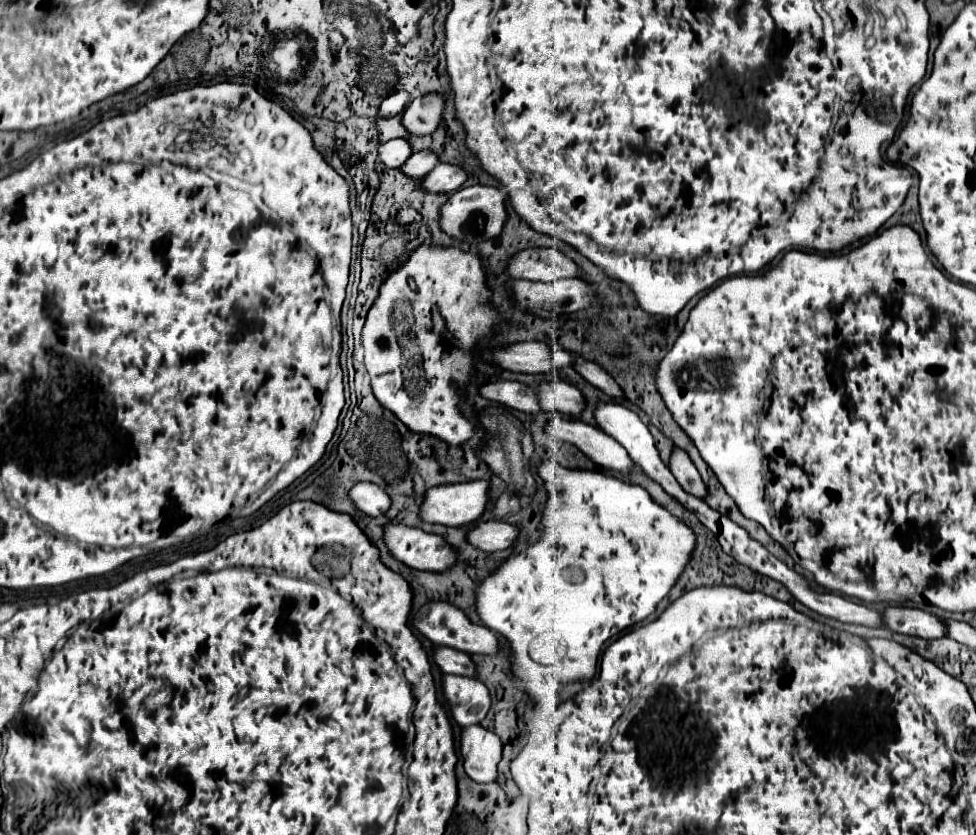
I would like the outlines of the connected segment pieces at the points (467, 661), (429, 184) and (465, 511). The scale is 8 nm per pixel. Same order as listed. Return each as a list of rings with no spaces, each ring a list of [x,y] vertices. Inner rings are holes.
[[[434,647],[434,655],[432,655],[434,663],[444,671],[444,673],[454,673],[454,675],[466,675],[466,677],[474,677],[476,675],[476,667],[472,663],[472,659],[452,647]]]
[[[440,163],[422,177],[420,187],[432,193],[452,193],[464,183],[464,179],[466,179],[466,173],[460,167]]]
[[[446,483],[426,489],[418,517],[426,523],[440,525],[466,525],[476,521],[488,503],[488,483]]]

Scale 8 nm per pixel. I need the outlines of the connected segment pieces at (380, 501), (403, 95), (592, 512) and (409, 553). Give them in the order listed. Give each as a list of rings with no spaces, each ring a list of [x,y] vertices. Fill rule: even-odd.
[[[368,481],[356,483],[348,491],[348,497],[362,513],[366,513],[370,517],[378,517],[384,511],[388,511],[388,507],[390,507],[390,497],[386,495],[386,491],[382,487],[378,487],[376,483],[368,483]]]
[[[396,91],[390,93],[378,107],[378,113],[382,113],[382,117],[394,117],[398,113],[402,113],[402,107],[408,103],[408,93],[406,91]]]
[[[548,455],[546,459],[542,459],[538,463],[538,475],[544,479],[546,489],[548,489],[548,501],[546,501],[546,509],[542,511],[542,521],[540,521],[542,527],[544,527],[544,535],[534,545],[522,549],[520,553],[510,555],[508,559],[504,559],[502,565],[496,571],[492,571],[490,575],[486,575],[482,579],[482,583],[478,583],[478,587],[474,589],[474,595],[476,595],[476,613],[478,613],[480,621],[482,621],[482,625],[488,627],[488,629],[492,629],[492,631],[496,631],[496,633],[500,633],[510,643],[512,655],[510,655],[508,675],[510,675],[512,683],[520,691],[524,691],[528,697],[532,697],[532,701],[540,709],[550,711],[551,713],[556,710],[558,705],[557,694],[553,695],[553,691],[556,693],[557,684],[574,683],[574,681],[590,681],[594,677],[594,667],[596,667],[598,655],[602,651],[602,645],[610,637],[618,635],[622,629],[632,627],[632,625],[644,621],[650,613],[654,613],[656,605],[670,593],[670,589],[676,585],[676,581],[684,573],[686,565],[690,563],[692,551],[696,547],[696,535],[694,535],[694,531],[684,521],[680,521],[676,515],[672,515],[670,511],[666,511],[662,505],[654,503],[654,499],[650,497],[650,493],[644,487],[626,483],[626,481],[616,479],[616,477],[604,473],[604,471],[596,471],[596,469],[594,471],[588,471],[588,469],[568,469],[568,467],[562,467],[554,457]]]
[[[400,523],[384,525],[384,543],[392,557],[420,571],[444,571],[456,563],[456,551],[440,537]]]

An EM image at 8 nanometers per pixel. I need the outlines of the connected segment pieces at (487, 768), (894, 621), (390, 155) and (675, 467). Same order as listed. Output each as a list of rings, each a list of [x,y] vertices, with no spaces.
[[[482,725],[462,729],[460,753],[464,757],[464,771],[478,783],[496,781],[496,765],[502,757],[502,743],[498,735]]]
[[[888,607],[884,613],[884,623],[890,631],[904,633],[904,635],[914,635],[922,639],[942,639],[948,637],[946,625],[938,621],[938,617],[912,609],[912,607]]]
[[[392,139],[392,141],[386,141],[378,147],[378,159],[388,169],[402,165],[410,155],[412,155],[412,149],[406,139]]]
[[[672,447],[672,455],[668,461],[668,469],[672,471],[674,479],[680,483],[680,487],[698,497],[698,499],[706,499],[708,497],[708,487],[704,485],[696,465],[692,463],[692,459],[686,455],[686,451],[682,451],[680,447]]]

